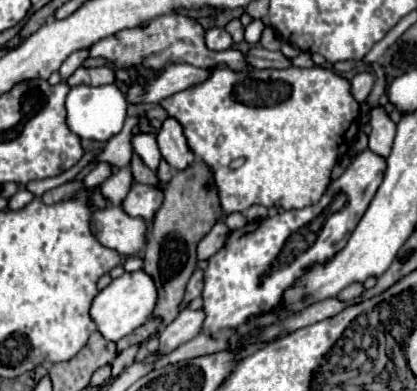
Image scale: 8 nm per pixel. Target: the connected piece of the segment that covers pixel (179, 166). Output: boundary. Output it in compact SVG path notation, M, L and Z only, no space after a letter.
M164 119L164 125L158 133L158 147L160 147L162 157L176 171L184 171L196 159L194 153L190 151L190 147L186 145L180 123L174 121L174 119Z

